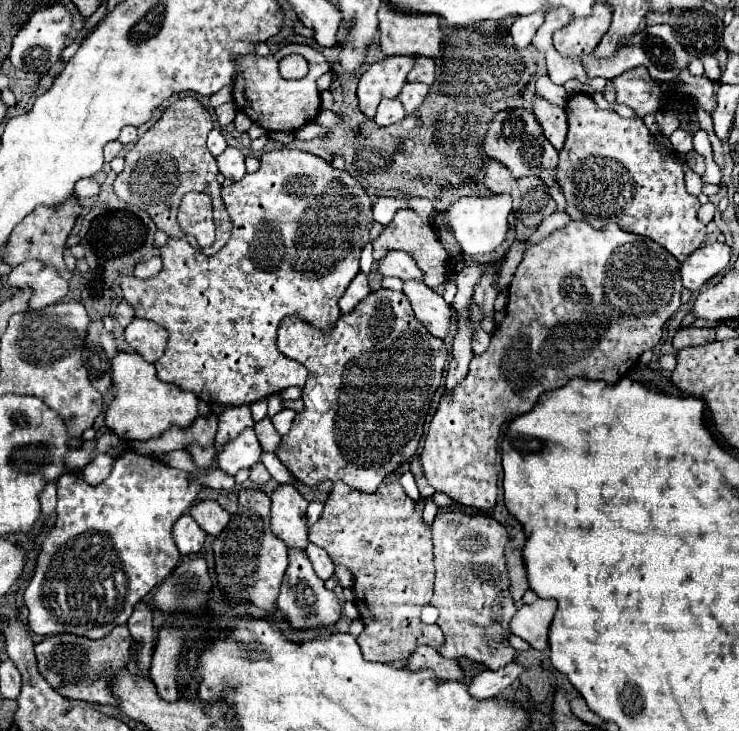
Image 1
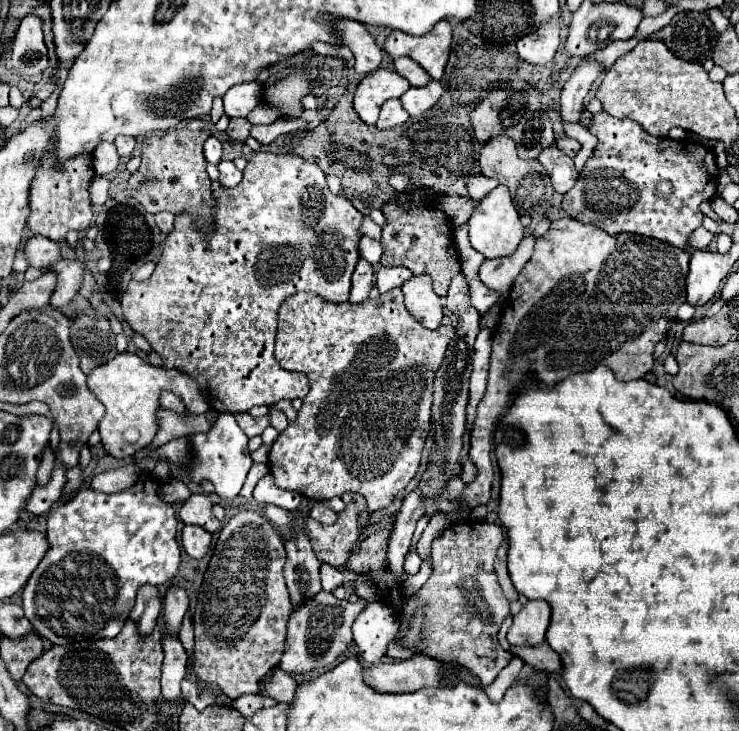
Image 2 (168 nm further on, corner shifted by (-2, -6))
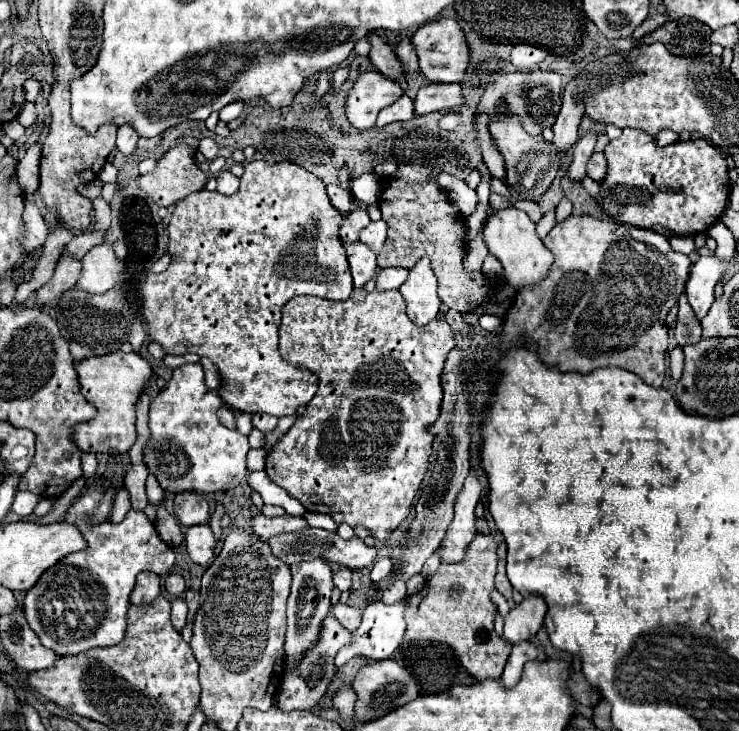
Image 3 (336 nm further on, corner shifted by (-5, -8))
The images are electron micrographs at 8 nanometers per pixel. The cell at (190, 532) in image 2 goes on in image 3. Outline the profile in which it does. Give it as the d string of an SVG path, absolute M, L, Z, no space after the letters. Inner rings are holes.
M193 525L185 533L189 557L199 565L209 565L215 557L215 537L209 525Z

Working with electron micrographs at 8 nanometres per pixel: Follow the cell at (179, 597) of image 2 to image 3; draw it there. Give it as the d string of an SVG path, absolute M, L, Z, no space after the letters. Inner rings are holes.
M167 575L167 579L165 579L165 591L173 599L181 597L185 593L185 579L181 575Z

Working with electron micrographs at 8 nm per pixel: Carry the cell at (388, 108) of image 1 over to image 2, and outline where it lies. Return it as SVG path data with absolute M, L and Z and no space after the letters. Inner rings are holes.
M390 99L382 105L382 111L380 111L380 117L376 121L376 127L378 129L390 129L390 127L396 127L396 125L402 125L404 121L408 121L408 113L406 109L402 107L402 103L398 99Z

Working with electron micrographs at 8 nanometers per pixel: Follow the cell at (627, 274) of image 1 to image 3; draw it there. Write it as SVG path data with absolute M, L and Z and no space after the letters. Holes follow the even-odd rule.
M589 215L567 217L565 221L557 223L543 239L543 245L555 255L553 267L535 287L523 287L517 291L513 307L503 323L499 353L503 355L517 345L535 345L537 357L545 365L557 367L559 371L591 373L597 367L615 365L633 371L651 387L661 387L669 343L665 317L685 293L691 259L673 251L669 239L661 233L619 225L615 221L603 221Z

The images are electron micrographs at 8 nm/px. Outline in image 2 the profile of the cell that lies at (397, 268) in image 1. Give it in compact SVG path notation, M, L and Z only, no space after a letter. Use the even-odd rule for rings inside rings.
M380 267L376 273L376 287L380 293L386 293L394 287L400 287L412 277L412 271L408 267Z

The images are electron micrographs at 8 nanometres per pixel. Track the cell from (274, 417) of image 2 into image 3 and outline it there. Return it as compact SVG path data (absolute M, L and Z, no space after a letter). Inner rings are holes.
M253 415L253 427L257 427L263 433L273 431L277 427L277 423L279 423L279 417L275 417L275 415Z

